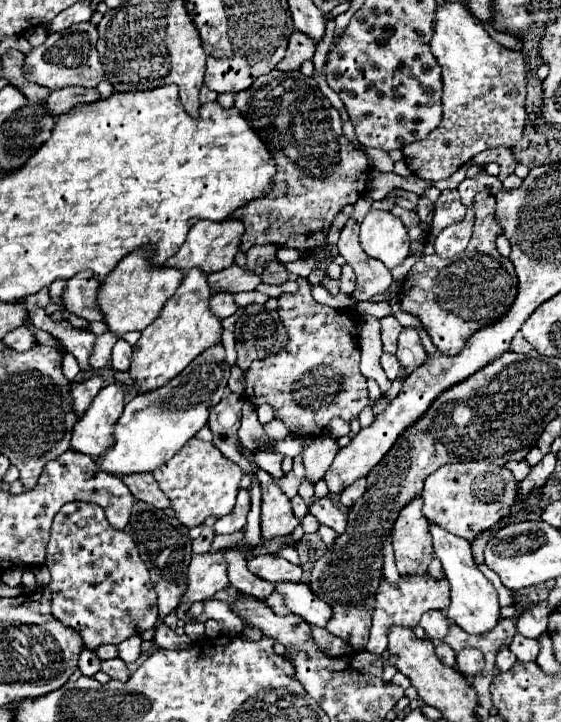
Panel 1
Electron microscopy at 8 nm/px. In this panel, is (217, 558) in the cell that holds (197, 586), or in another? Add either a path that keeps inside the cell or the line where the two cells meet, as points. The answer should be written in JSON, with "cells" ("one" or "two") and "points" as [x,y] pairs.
{"cells":"one","points":[[205,584],[204,564]]}

